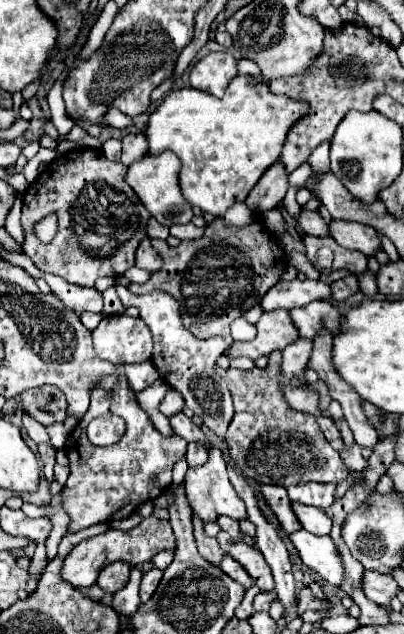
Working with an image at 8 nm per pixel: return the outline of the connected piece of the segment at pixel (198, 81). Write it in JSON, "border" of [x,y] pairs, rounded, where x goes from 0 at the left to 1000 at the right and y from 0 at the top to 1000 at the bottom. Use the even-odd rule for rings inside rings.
{"border":[[[520,82],[470,110],[470,136],[535,155],[554,151],[564,129],[589,117],[584,91],[569,82]]]}

